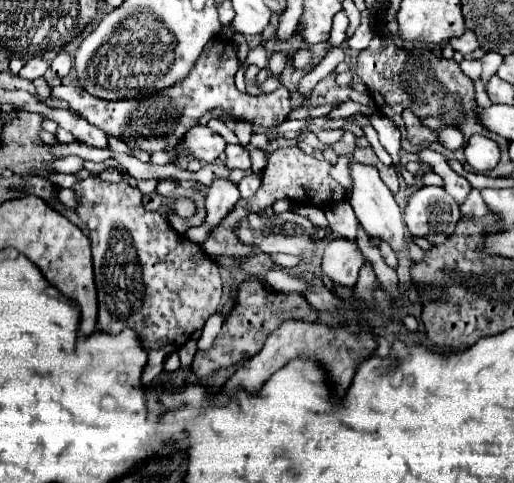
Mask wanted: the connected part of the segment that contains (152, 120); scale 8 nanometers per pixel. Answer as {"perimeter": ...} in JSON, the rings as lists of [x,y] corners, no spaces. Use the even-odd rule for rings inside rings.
{"perimeter":[[[221,35],[213,37],[209,45],[205,45],[205,53],[201,53],[197,65],[193,67],[193,73],[185,77],[183,83],[175,85],[173,89],[165,89],[165,93],[155,93],[155,97],[141,97],[141,99],[129,99],[129,101],[101,101],[79,85],[59,85],[51,89],[51,97],[65,99],[69,107],[85,117],[91,125],[99,127],[107,135],[121,137],[131,147],[143,149],[147,153],[163,151],[165,145],[175,145],[193,125],[197,125],[197,117],[203,117],[207,111],[219,107],[227,109],[233,115],[263,125],[279,125],[291,111],[291,93],[287,87],[281,87],[273,93],[263,93],[259,97],[247,95],[237,91],[235,87],[235,73],[239,69],[239,59],[235,55],[233,43],[225,41]]]}

